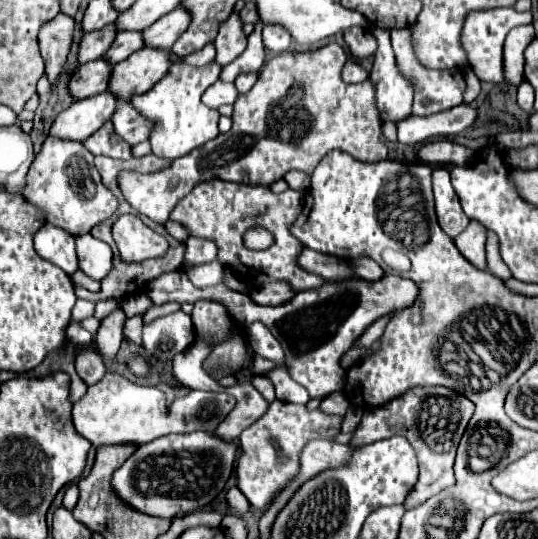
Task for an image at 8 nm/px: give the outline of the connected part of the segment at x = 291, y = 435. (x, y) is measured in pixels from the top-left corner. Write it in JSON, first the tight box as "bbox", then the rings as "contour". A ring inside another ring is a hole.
{"bbox":[236,399,340,511],"contour":[[[275,399],[270,404],[270,409],[266,411],[266,415],[262,419],[258,419],[256,423],[252,423],[238,437],[240,449],[242,449],[242,453],[238,457],[238,469],[236,469],[238,471],[238,489],[244,493],[244,497],[250,501],[252,507],[256,507],[258,511],[268,509],[268,505],[274,501],[274,497],[280,495],[280,491],[298,475],[300,465],[296,467],[296,455],[300,455],[300,451],[304,449],[304,443],[308,443],[312,439],[332,441],[338,433],[340,433],[338,415],[326,415],[326,413],[322,413],[322,409],[308,411],[306,405],[286,403]],[[274,441],[288,457],[288,461],[284,465],[278,463]]]}

